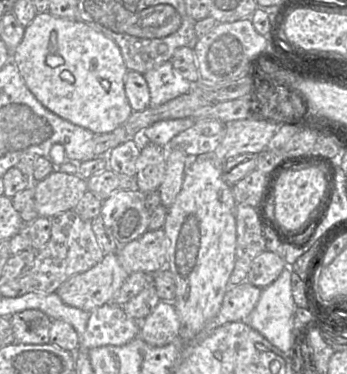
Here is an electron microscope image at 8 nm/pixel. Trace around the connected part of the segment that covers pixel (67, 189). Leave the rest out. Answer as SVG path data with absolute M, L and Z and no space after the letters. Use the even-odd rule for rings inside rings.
M52 171L43 180L32 183L39 216L52 218L73 210L86 191L87 179L78 174Z

